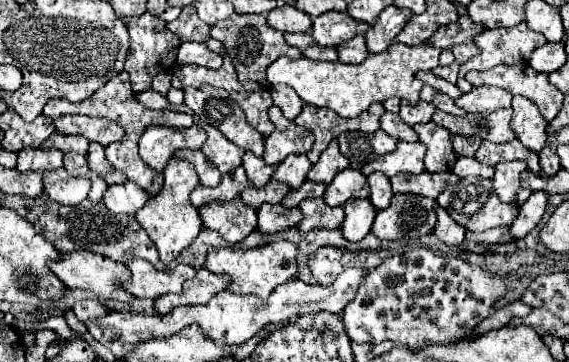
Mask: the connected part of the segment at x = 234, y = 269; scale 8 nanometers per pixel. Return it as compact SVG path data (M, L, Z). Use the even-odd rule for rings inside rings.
M279 239L275 243L267 243L257 249L239 249L239 247L225 247L225 249L213 249L207 253L207 265L211 273L229 275L231 285L227 287L231 293L237 295L255 295L259 299L267 299L271 291L291 279L297 277L299 265L297 265L299 245Z

